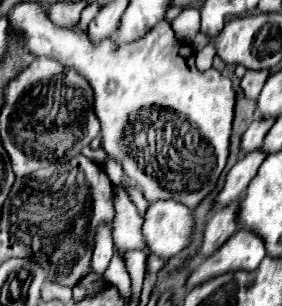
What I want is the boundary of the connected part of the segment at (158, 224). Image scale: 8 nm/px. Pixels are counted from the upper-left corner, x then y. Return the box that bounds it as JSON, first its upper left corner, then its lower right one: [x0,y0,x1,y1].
[142,200,192,258]

